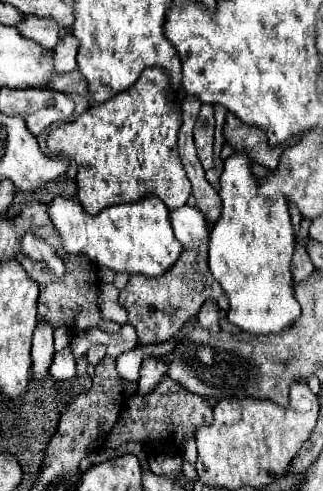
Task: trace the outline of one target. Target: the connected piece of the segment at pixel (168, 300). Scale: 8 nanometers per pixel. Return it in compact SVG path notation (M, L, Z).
M183 249L175 265L159 277L145 277L145 275L131 275L129 283L119 295L121 307L129 313L129 323L135 327L139 345L159 343L171 339L189 319L193 319L201 305L207 299L215 299L223 311L227 311L227 295L223 295L221 285L211 275L207 265L207 253Z

